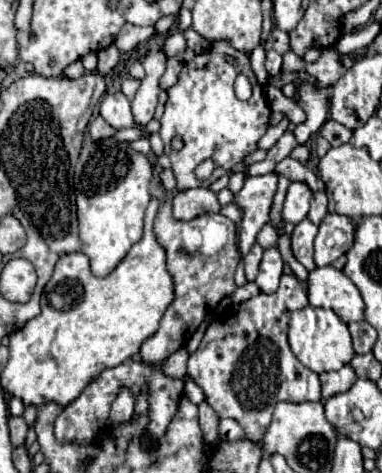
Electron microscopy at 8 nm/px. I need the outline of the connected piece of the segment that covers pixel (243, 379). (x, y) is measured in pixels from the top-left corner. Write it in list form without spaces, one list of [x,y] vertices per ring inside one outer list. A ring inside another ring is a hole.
[[[283,275],[281,285],[275,293],[261,293],[255,299],[249,299],[241,305],[231,305],[219,321],[213,321],[199,349],[189,357],[187,375],[203,389],[205,401],[215,409],[219,417],[231,417],[239,421],[245,431],[245,437],[261,443],[263,435],[271,423],[271,413],[279,401],[319,401],[321,399],[321,383],[319,375],[311,369],[303,367],[299,359],[291,353],[287,343],[287,321],[293,311],[307,307],[307,287],[293,275]]]

